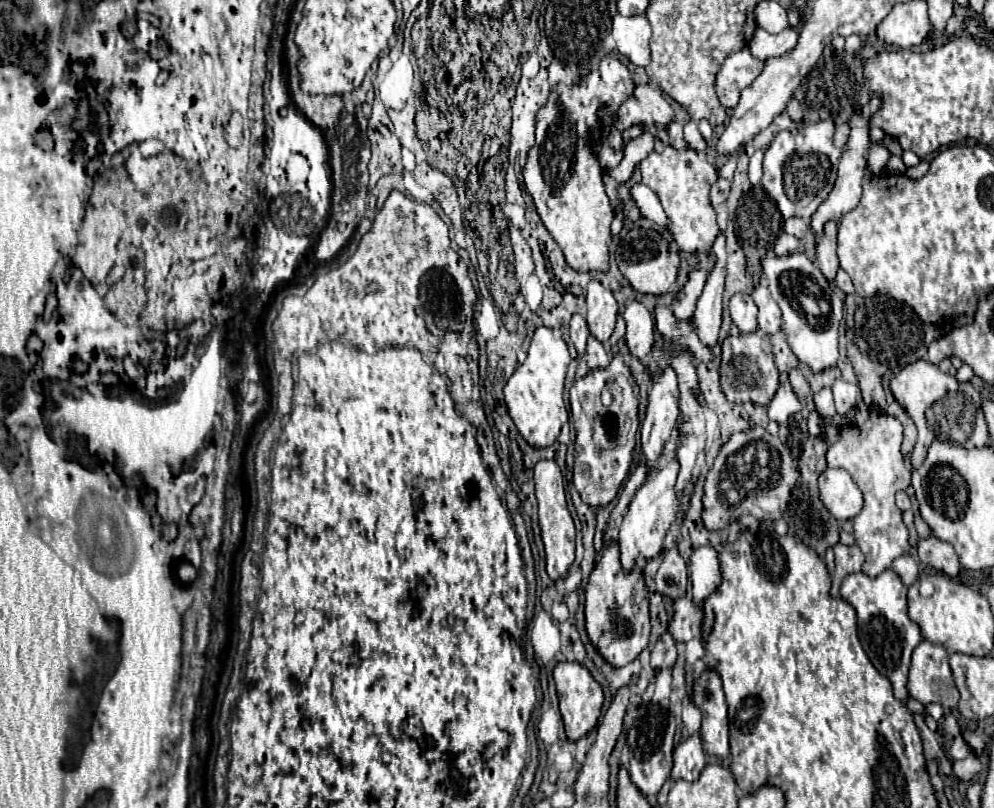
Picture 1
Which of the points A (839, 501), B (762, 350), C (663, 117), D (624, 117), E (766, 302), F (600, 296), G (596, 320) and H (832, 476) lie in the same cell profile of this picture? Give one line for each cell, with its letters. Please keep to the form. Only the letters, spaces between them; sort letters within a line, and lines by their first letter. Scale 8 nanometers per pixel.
A H
B
C D
E
F G

